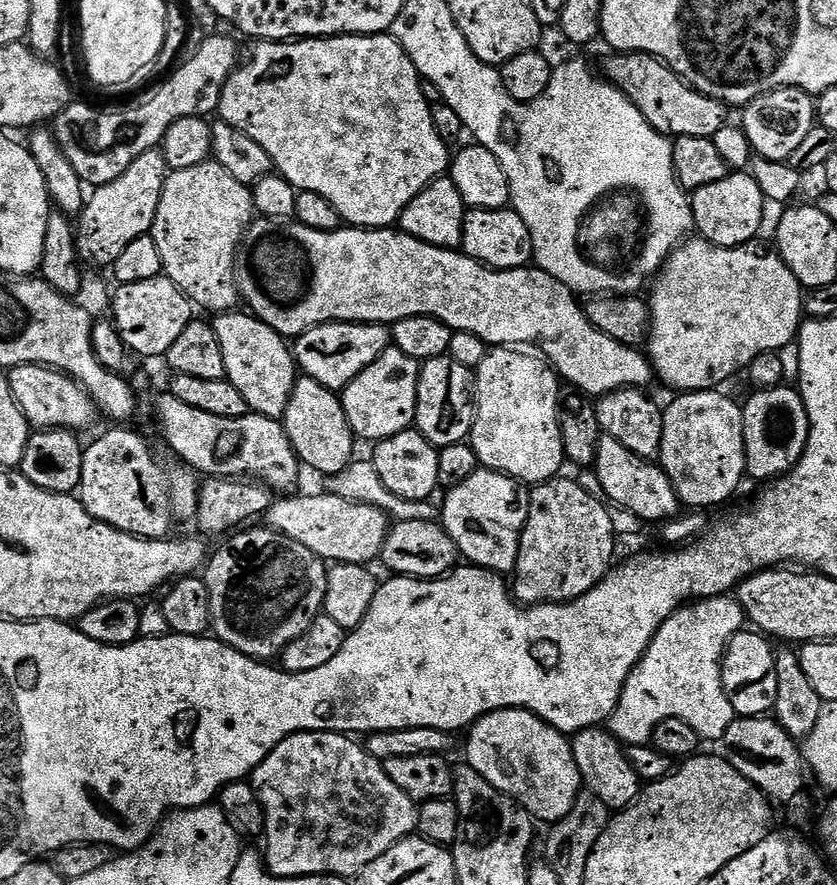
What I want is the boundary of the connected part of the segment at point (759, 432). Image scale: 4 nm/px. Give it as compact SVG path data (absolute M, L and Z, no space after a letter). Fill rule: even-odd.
M781 386L770 390L756 390L748 401L743 401L744 409L744 449L748 459L747 475L756 480L772 482L781 476L787 476L795 468L796 463L802 458L808 441L808 415L804 399L799 391L792 386Z

